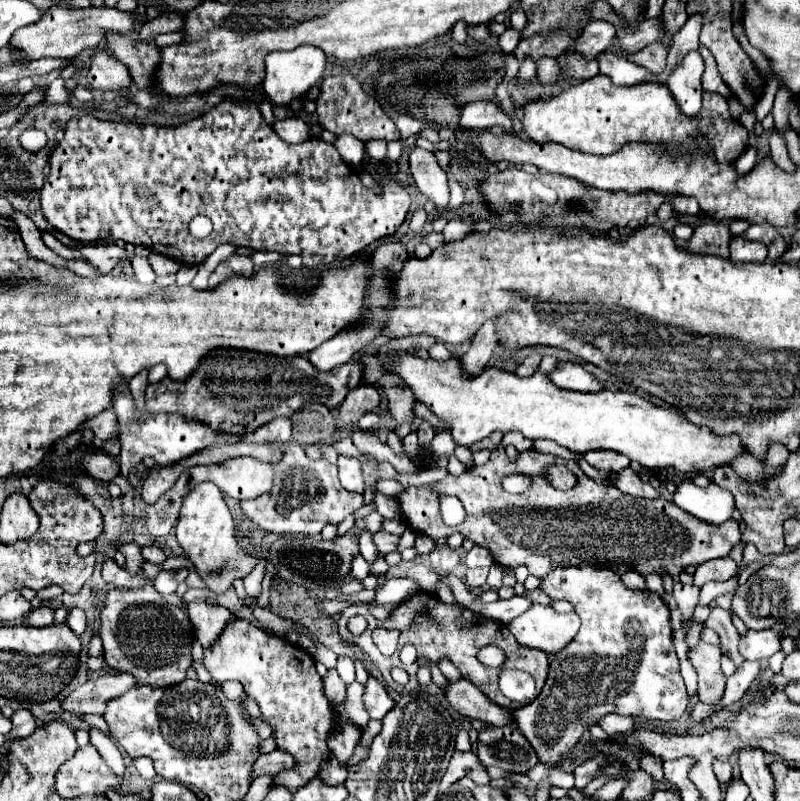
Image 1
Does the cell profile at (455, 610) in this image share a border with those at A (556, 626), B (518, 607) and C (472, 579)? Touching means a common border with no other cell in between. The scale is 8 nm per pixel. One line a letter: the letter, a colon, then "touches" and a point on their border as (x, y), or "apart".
A: touches (524, 645)
B: touches (492, 619)
C: apart

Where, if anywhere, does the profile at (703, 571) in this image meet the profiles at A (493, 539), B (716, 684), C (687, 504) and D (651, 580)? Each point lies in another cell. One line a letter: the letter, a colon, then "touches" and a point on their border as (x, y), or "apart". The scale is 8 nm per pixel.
A: touches (711, 559)
B: apart
C: apart
D: apart

